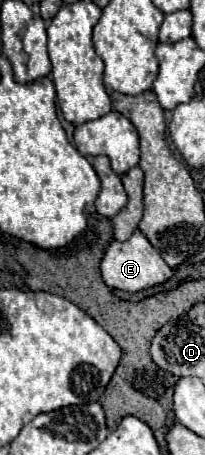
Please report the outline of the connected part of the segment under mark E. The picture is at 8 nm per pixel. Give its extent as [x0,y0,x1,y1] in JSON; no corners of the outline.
[101,230,173,292]

